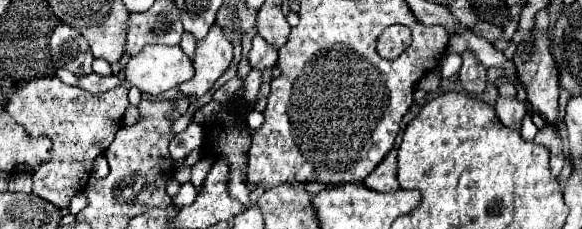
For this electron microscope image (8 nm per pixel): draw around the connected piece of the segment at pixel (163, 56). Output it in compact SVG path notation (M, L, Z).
M147 45L127 63L127 81L141 93L153 97L189 81L191 77L193 63L181 47Z

